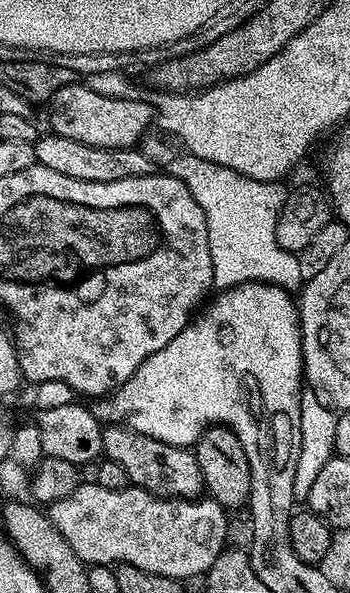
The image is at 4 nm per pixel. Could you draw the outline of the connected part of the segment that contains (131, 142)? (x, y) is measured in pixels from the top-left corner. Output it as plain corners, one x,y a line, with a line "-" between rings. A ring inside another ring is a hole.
75,83
60,87
48,103
50,109
49,128
68,139
88,143
92,147
120,147
129,149
139,144
138,140
146,133
156,117
153,104
146,101
132,101
129,96
120,99
108,99
108,95
96,95
85,83

